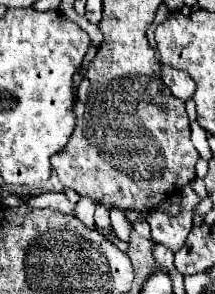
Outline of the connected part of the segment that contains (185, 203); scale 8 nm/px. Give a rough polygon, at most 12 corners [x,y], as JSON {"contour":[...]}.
{"contour":[[181,188],[181,213],[147,215],[157,243],[179,251],[193,227],[199,197]]}

